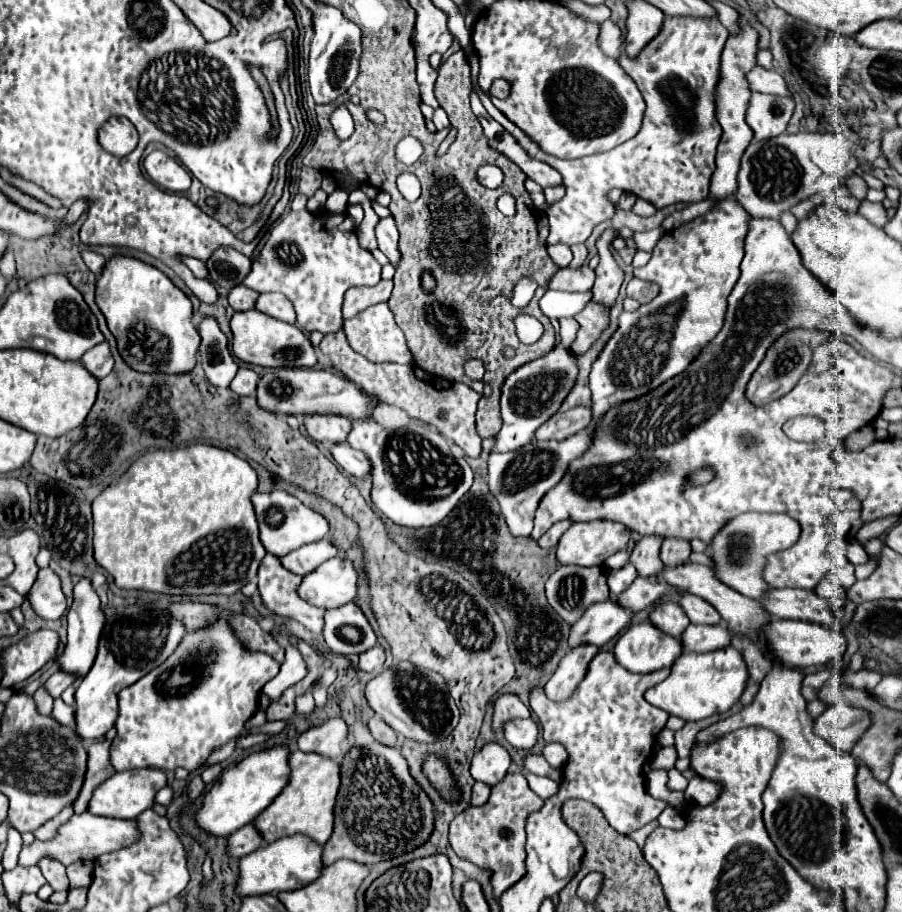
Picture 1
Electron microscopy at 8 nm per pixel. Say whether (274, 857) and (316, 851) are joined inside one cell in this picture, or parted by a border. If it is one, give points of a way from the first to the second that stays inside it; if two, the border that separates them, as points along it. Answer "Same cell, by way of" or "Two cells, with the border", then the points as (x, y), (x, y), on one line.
Same cell, by way of (296, 858)

